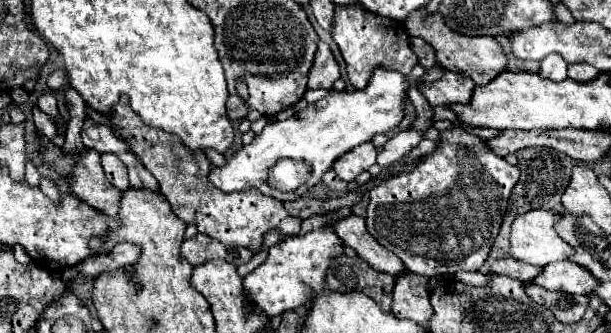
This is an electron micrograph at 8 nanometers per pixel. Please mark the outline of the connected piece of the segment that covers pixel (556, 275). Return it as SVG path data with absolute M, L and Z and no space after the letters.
M563 260L543 266L541 274L533 278L533 284L553 292L559 290L567 294L589 294L591 286L595 286L595 278L591 278L591 274L583 270L583 266Z

